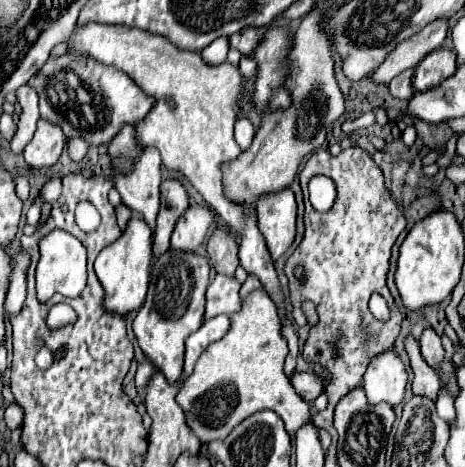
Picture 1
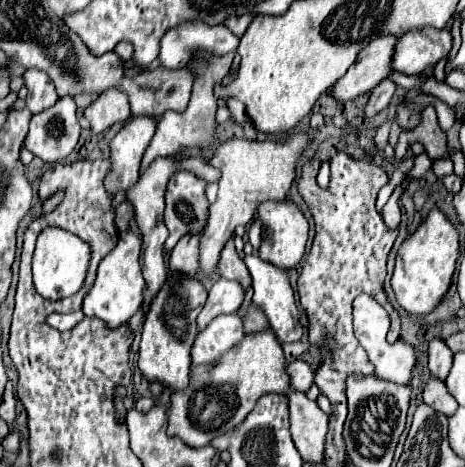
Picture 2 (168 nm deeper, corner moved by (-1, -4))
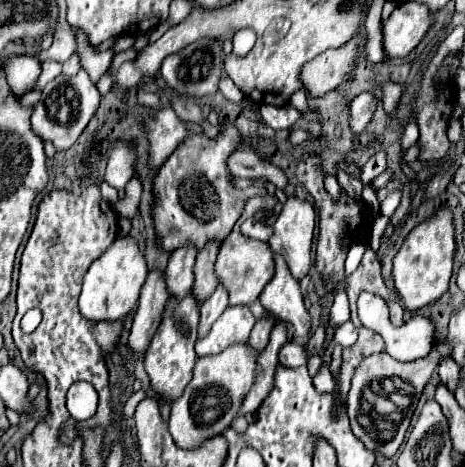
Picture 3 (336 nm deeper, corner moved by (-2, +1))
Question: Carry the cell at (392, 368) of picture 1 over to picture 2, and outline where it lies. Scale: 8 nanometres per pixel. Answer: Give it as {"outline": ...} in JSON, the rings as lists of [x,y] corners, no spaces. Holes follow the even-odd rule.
{"outline":[[[361,294],[361,296],[355,298],[355,302],[353,302],[355,338],[359,340],[361,348],[367,352],[369,362],[375,366],[375,376],[379,380],[403,386],[403,384],[409,384],[409,380],[411,380],[411,370],[415,366],[415,350],[413,350],[413,346],[409,346],[409,344],[405,344],[401,340],[395,342],[395,344],[389,344],[385,340],[387,326],[389,326],[387,312],[385,310],[381,312],[381,306],[377,302],[373,302],[373,298],[369,298],[367,294]]]}

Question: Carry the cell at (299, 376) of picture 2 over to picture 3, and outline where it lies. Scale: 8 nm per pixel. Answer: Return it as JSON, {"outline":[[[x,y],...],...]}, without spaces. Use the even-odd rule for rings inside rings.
{"outline":[[[286,341],[280,349],[280,365],[286,365],[286,367],[298,367],[298,365],[304,365],[308,361],[306,357],[306,351],[304,347],[300,347],[298,343],[294,341]]]}

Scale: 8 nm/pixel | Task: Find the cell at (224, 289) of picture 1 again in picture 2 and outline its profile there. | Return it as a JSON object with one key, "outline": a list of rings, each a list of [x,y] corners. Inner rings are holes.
{"outline":[[[217,280],[211,290],[209,290],[209,298],[197,318],[199,330],[203,330],[215,316],[219,314],[233,314],[239,310],[239,306],[243,304],[243,288],[233,282],[233,280]]]}

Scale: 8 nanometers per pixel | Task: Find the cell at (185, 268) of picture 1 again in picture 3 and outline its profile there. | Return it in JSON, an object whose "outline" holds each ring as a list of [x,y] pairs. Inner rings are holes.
{"outline":[[[192,293],[186,295],[182,301],[170,297],[160,327],[156,329],[150,349],[146,351],[144,357],[144,367],[150,377],[150,385],[154,393],[164,397],[166,401],[178,399],[192,379],[192,367],[196,363],[196,353],[194,353],[196,339],[198,339],[198,301],[194,299]]]}

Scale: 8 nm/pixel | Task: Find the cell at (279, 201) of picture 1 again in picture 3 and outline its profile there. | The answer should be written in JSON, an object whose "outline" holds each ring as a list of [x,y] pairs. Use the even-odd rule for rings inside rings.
{"outline":[[[288,197],[272,225],[272,237],[268,243],[272,251],[282,255],[292,271],[292,275],[300,281],[308,275],[312,267],[312,239],[316,227],[316,209],[310,201],[302,201],[298,197]]]}

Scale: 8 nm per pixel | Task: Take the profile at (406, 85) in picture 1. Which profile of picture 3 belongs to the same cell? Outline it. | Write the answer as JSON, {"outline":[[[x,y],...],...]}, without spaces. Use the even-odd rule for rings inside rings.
{"outline":[[[364,91],[350,101],[350,129],[354,135],[360,135],[364,131],[364,127],[368,125],[376,111],[376,105],[378,97],[370,91]]]}

